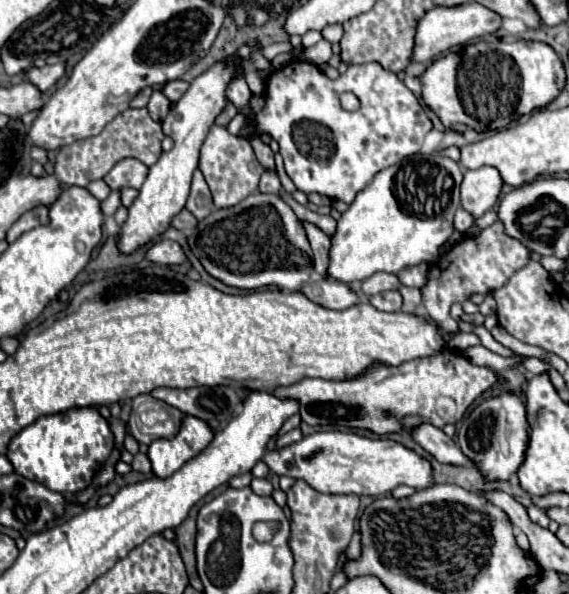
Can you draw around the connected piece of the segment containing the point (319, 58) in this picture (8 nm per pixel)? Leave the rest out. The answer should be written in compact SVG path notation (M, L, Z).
M321 40L315 46L305 48L303 54L305 54L305 60L307 62L311 62L315 66L323 66L331 58L331 44L327 40Z

